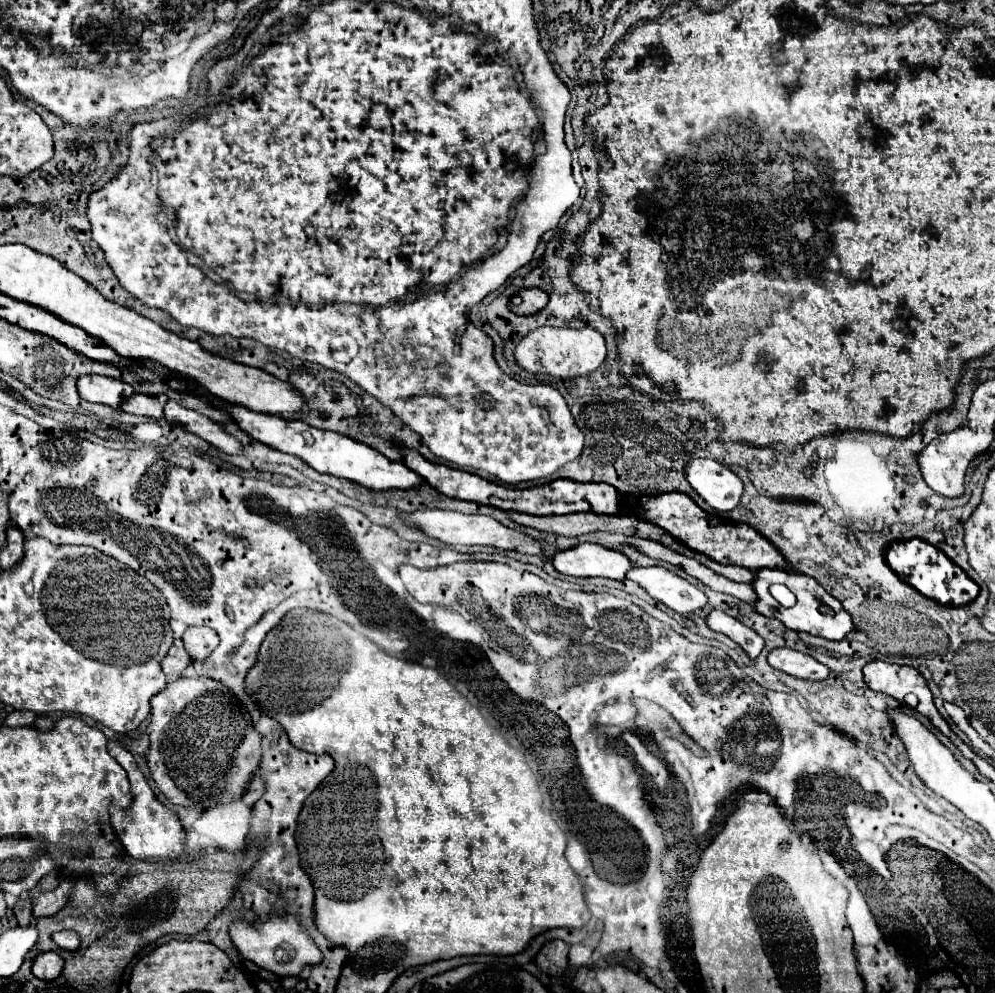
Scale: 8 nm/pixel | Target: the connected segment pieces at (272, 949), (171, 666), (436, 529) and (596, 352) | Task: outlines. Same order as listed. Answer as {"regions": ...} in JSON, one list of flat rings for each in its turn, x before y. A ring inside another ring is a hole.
{"regions":[[[273,916,267,922,257,922,247,926,245,922,235,922,231,928,231,940,245,960,255,962,277,976,299,976,305,966,321,962,321,950,315,946,305,928,299,926,295,916]],[[179,642,179,644,173,644,173,646,169,648,167,656,163,658,161,668,163,668,163,672,165,672,167,676,175,678,175,676,179,676,189,664,191,664,191,658,189,658,189,654,185,652,185,648,183,648,181,642]],[[417,510,411,514,403,514,401,518,413,526,419,526,425,534,429,534,431,538,437,538,445,544,469,544,469,546,483,544,483,546,495,546,501,550,517,550,523,554,535,554,535,556,545,558,543,548,535,538,531,538,519,530,511,530,491,516,467,516,467,514,453,512,453,510]],[[543,326,537,330,531,330,523,340,519,340,515,348,515,362,533,374,551,374,561,378,575,378,593,372,603,360,605,360,605,338,585,326,585,328,553,328]]]}

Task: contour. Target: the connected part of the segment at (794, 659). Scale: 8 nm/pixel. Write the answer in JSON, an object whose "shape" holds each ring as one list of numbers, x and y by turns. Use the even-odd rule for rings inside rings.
{"shape":[[777,648,769,652,769,664,781,672,787,672,801,680,827,680,831,670,817,662,815,658,801,654,791,648]]}

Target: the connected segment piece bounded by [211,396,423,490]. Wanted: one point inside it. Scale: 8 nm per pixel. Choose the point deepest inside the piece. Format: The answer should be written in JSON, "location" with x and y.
{"location":[328,452]}

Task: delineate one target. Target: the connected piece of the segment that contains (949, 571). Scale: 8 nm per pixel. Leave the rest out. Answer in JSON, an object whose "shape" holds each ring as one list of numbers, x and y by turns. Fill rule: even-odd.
{"shape":[[919,538,891,544,885,556,887,556,887,564,901,580,905,580,923,596,943,606,967,606,967,602,973,602,973,598,977,598,979,594,979,586,959,566,955,566,955,562,951,562,945,554,941,554,941,550]]}

